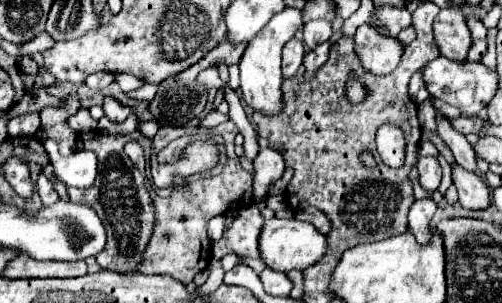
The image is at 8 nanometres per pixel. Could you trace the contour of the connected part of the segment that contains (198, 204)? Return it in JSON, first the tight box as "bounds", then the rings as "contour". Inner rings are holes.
{"bounds":[140,119,254,285],"contour":[[[228,119],[228,121],[220,123],[218,127],[210,129],[209,132],[210,134],[217,133],[222,139],[226,139],[224,141],[226,155],[228,155],[226,167],[216,177],[198,179],[194,183],[176,187],[170,197],[152,195],[152,201],[156,207],[156,223],[154,223],[152,239],[144,253],[144,263],[140,265],[142,273],[150,273],[150,275],[168,273],[174,279],[188,285],[196,273],[206,269],[206,265],[210,261],[210,241],[208,241],[208,233],[206,233],[208,221],[216,215],[224,215],[230,209],[238,209],[238,207],[242,209],[252,203],[252,197],[254,197],[252,195],[252,175],[242,169],[240,159],[234,153],[234,137],[238,133],[238,127]]]}

